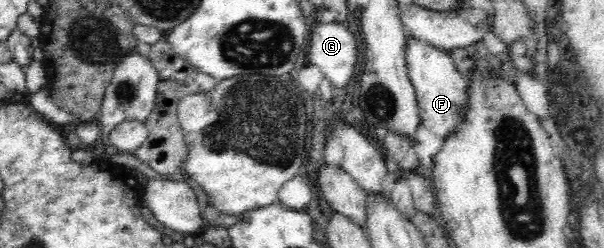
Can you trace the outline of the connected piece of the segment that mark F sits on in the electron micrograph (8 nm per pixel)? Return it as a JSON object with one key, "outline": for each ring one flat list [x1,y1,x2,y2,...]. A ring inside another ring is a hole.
{"outline":[[410,35,405,37,405,68,413,84,420,121,433,135,445,140,464,121,467,79,461,77,447,51,425,45]]}

